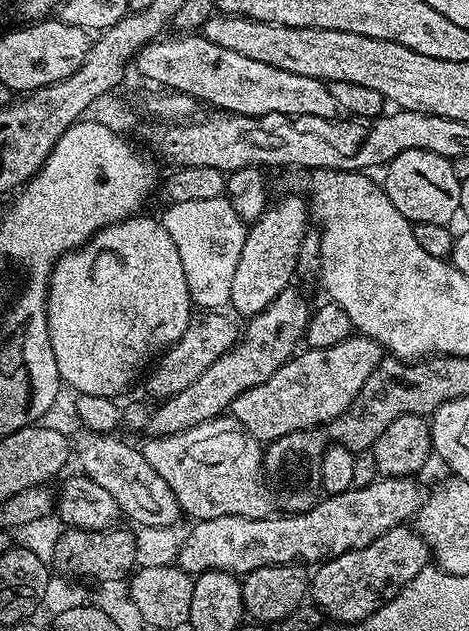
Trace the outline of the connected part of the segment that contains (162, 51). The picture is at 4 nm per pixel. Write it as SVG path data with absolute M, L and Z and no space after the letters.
M178 34L174 37L175 40L154 40L137 54L136 69L154 86L183 92L203 105L211 104L211 109L234 112L238 116L312 114L334 118L339 115L338 103L336 98L332 98L327 81L276 70L276 66L268 66L268 62L256 62L256 58L244 58L244 54L236 54L236 50L224 50L224 46L208 42L201 34Z

